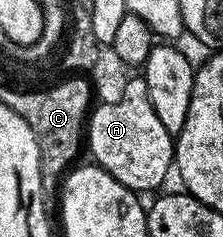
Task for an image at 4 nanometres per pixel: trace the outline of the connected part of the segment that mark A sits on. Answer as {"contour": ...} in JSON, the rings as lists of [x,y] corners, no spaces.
{"contour":[[[142,77],[128,78],[125,93],[121,93],[117,101],[99,103],[90,112],[85,127],[85,143],[88,148],[91,146],[91,155],[95,158],[92,160],[98,166],[136,193],[157,190],[166,181],[167,174],[172,174],[175,139],[165,125],[161,125]]]}

